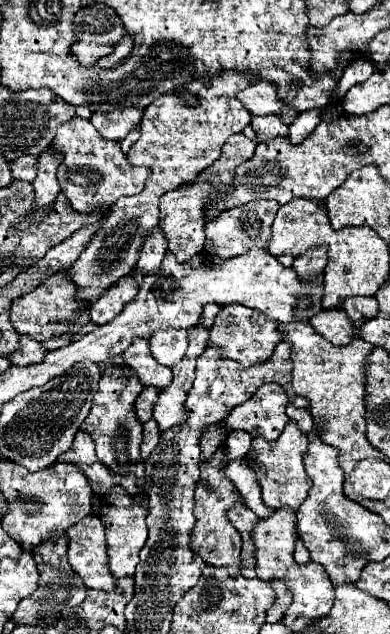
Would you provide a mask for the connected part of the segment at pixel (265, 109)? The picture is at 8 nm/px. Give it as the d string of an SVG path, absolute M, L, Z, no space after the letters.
M260 80L256 86L248 86L246 90L242 90L238 94L238 100L252 116L276 114L286 126L290 126L294 118L298 118L298 112L292 110L292 106L284 104L276 94L276 86L266 80Z

